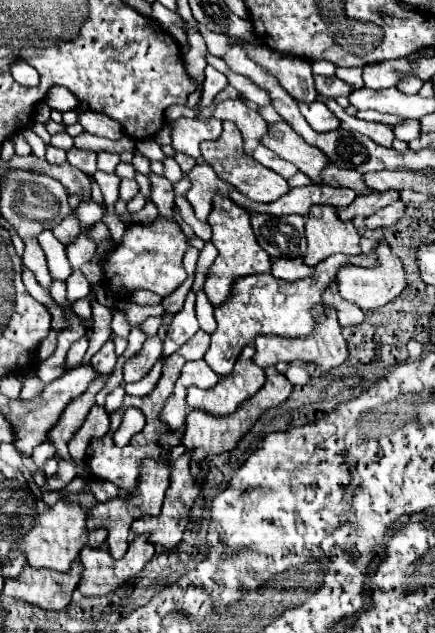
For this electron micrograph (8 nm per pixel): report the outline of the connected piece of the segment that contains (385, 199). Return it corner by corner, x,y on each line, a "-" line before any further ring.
384,191
384,193
368,193
368,195
358,195
348,207
338,209
338,217
342,221
352,221
356,215
368,217
374,215
378,209
394,203
400,199
398,191

